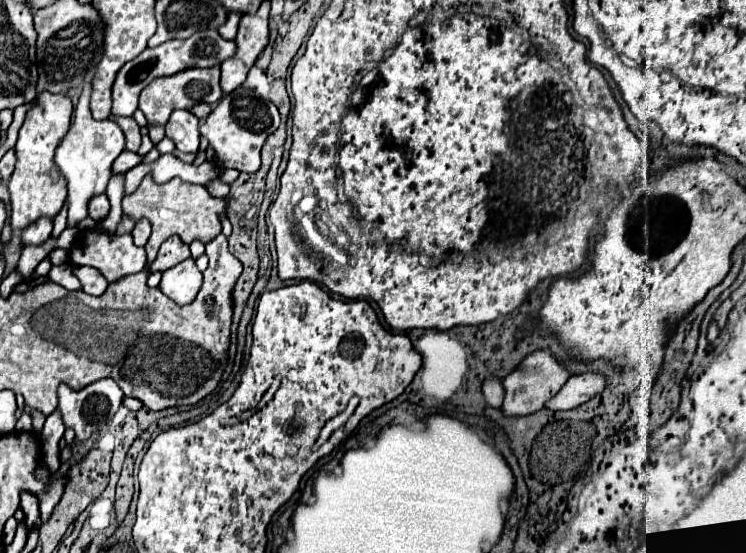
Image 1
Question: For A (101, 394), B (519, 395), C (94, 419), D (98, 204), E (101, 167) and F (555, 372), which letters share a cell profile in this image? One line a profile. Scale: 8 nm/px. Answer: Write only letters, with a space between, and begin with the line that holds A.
A C
B F
D
E

